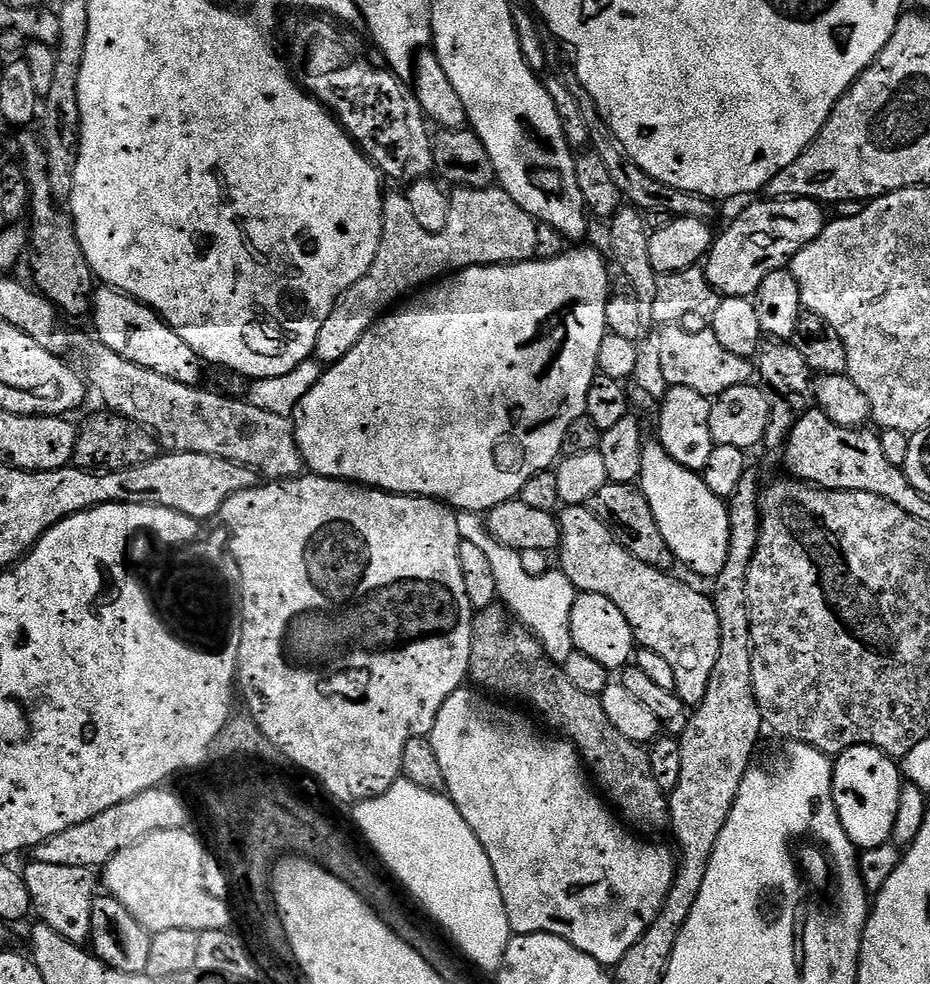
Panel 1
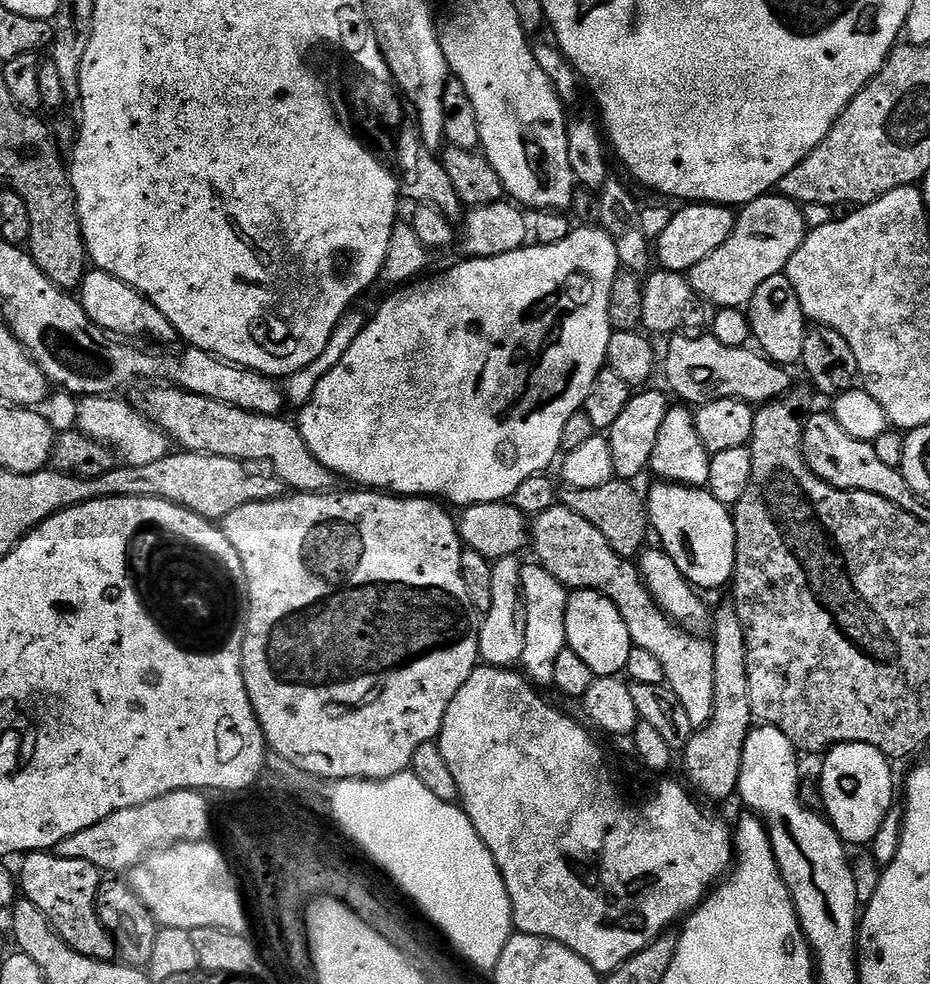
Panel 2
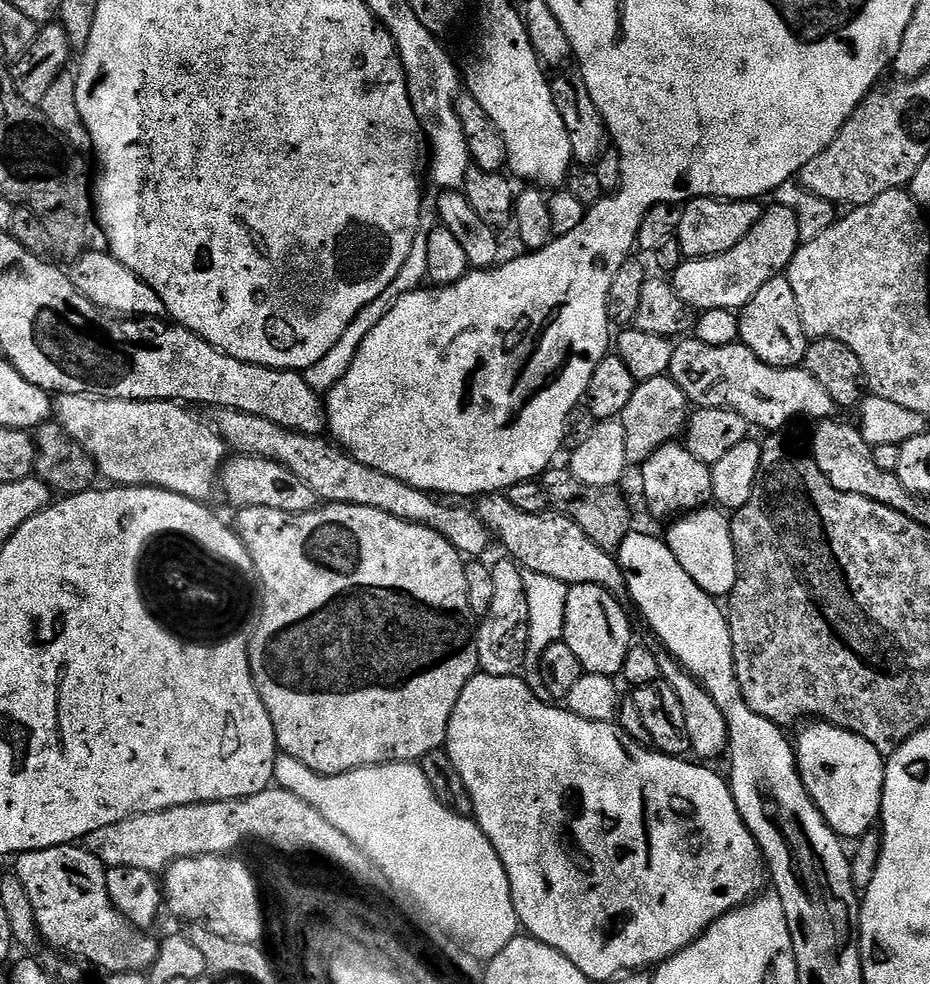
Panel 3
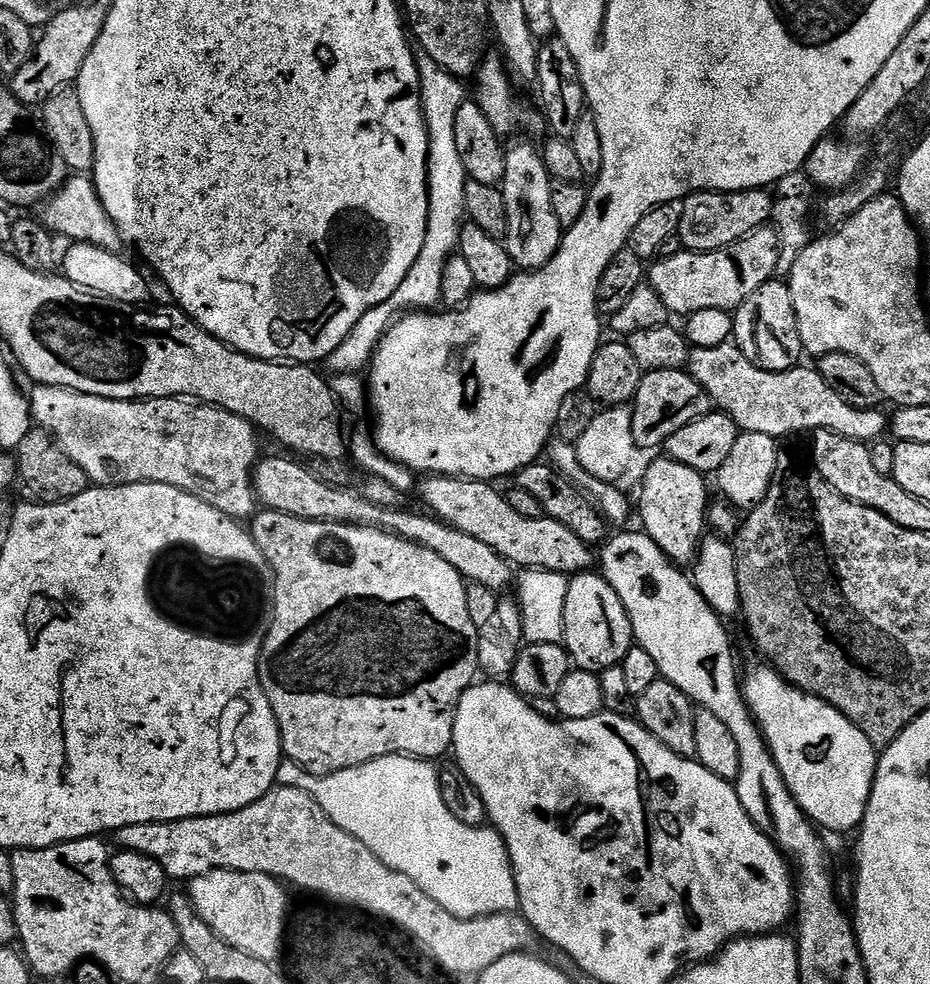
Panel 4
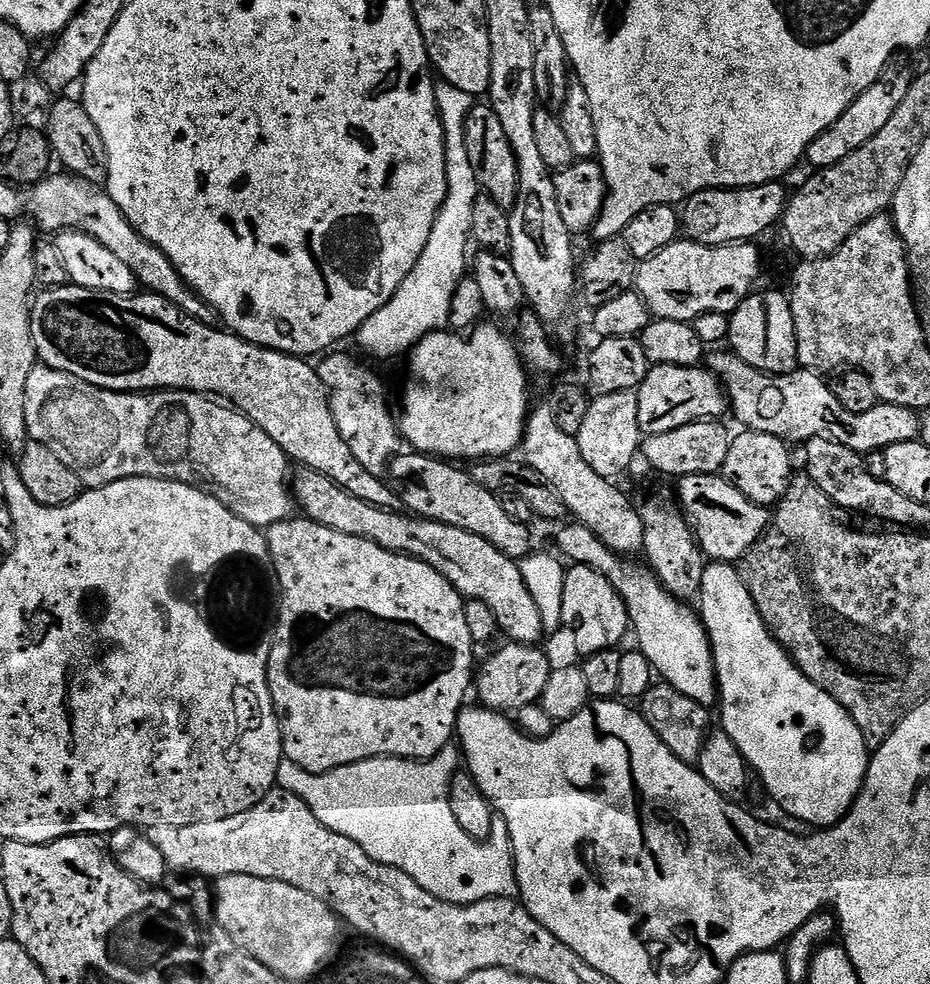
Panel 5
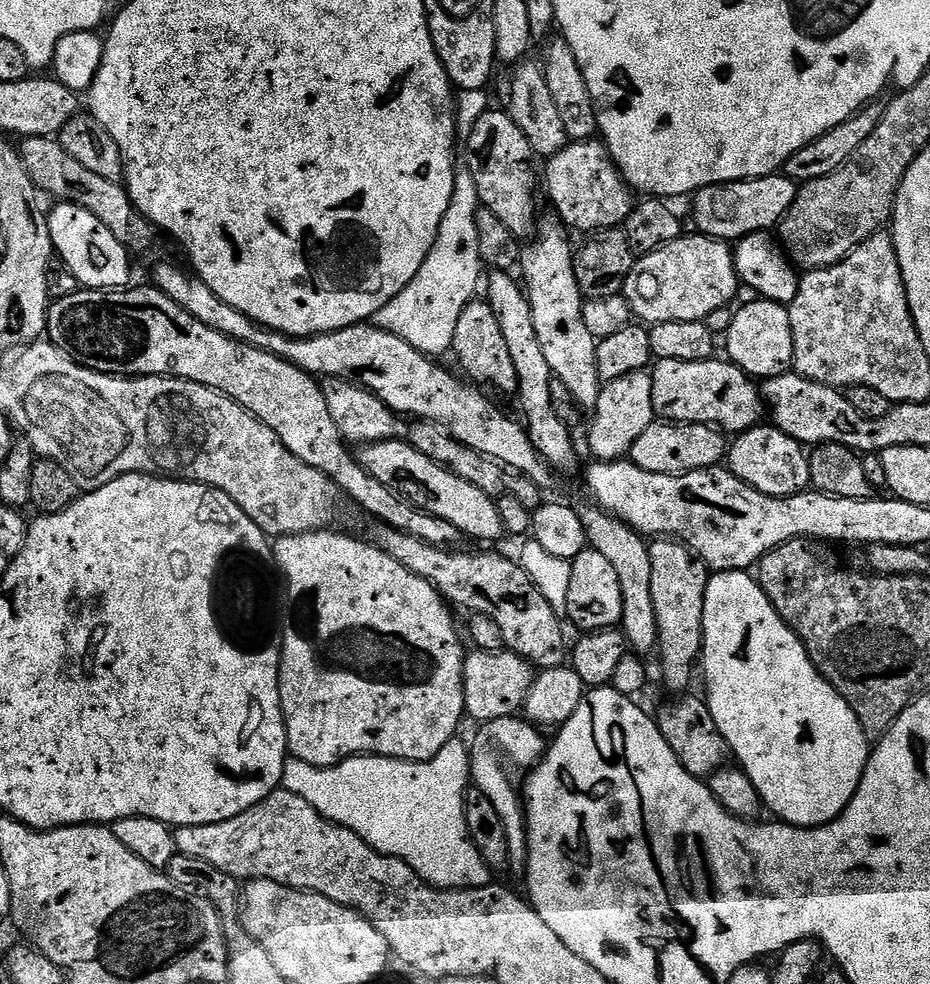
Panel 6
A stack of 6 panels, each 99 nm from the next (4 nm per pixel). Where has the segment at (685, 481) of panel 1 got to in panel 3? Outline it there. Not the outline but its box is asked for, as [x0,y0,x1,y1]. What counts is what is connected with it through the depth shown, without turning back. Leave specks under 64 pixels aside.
[666,506,736,598]

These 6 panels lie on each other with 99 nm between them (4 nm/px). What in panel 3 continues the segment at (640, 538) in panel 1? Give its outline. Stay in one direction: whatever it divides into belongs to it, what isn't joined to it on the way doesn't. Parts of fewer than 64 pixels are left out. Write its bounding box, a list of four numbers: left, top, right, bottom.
[542,466,633,553]

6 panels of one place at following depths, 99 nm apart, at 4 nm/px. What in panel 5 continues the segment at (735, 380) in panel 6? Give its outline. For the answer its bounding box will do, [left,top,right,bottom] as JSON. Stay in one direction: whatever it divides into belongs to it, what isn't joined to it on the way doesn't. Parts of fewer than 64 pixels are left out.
[636,366,729,436]

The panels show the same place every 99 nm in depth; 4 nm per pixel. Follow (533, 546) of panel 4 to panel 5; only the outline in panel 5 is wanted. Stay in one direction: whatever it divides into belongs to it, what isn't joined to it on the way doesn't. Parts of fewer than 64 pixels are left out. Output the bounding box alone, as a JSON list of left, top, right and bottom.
[386,454,529,558]

